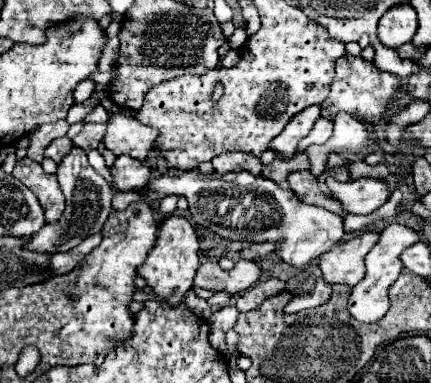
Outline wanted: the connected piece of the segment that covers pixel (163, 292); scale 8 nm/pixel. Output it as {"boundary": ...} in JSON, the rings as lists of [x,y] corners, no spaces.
{"boundary":[[[172,215],[160,223],[156,245],[150,249],[146,261],[138,267],[138,275],[146,279],[148,287],[152,287],[156,297],[176,307],[186,299],[186,293],[192,289],[198,265],[200,265],[200,241],[194,227],[184,217]]]}

